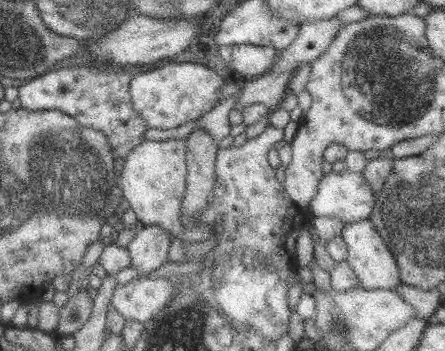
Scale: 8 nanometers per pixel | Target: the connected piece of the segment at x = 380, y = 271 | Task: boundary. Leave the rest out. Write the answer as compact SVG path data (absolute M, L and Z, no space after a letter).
M368 218L344 225L340 237L346 245L347 255L345 261L348 263L350 270L356 275L361 289L366 291L376 289L393 290L394 287L401 284L396 260L392 258L390 251L380 238L380 234L377 233Z

